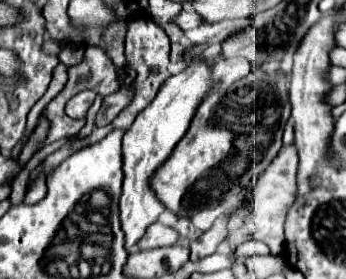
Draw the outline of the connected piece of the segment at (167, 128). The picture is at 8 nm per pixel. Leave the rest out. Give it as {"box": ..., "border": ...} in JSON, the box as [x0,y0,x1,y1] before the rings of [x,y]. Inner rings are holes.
{"box":[120,57,218,251],"border":[[[208,57],[190,63],[184,71],[168,77],[162,85],[154,101],[138,113],[132,127],[126,131],[122,141],[122,153],[124,153],[124,187],[120,197],[120,223],[124,231],[124,245],[128,251],[134,251],[132,247],[144,237],[146,229],[158,219],[158,215],[164,211],[164,205],[158,203],[156,195],[150,189],[150,177],[158,165],[162,165],[176,143],[184,137],[188,131],[188,125],[200,105],[200,101],[218,85],[214,81],[214,65]]]}

